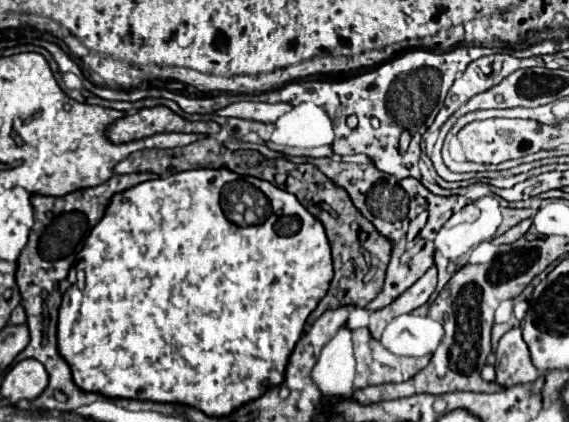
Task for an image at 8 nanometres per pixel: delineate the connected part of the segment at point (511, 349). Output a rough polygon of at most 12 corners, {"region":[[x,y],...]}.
{"region":[[521,328],[497,346],[497,380],[503,386],[539,378]]}

